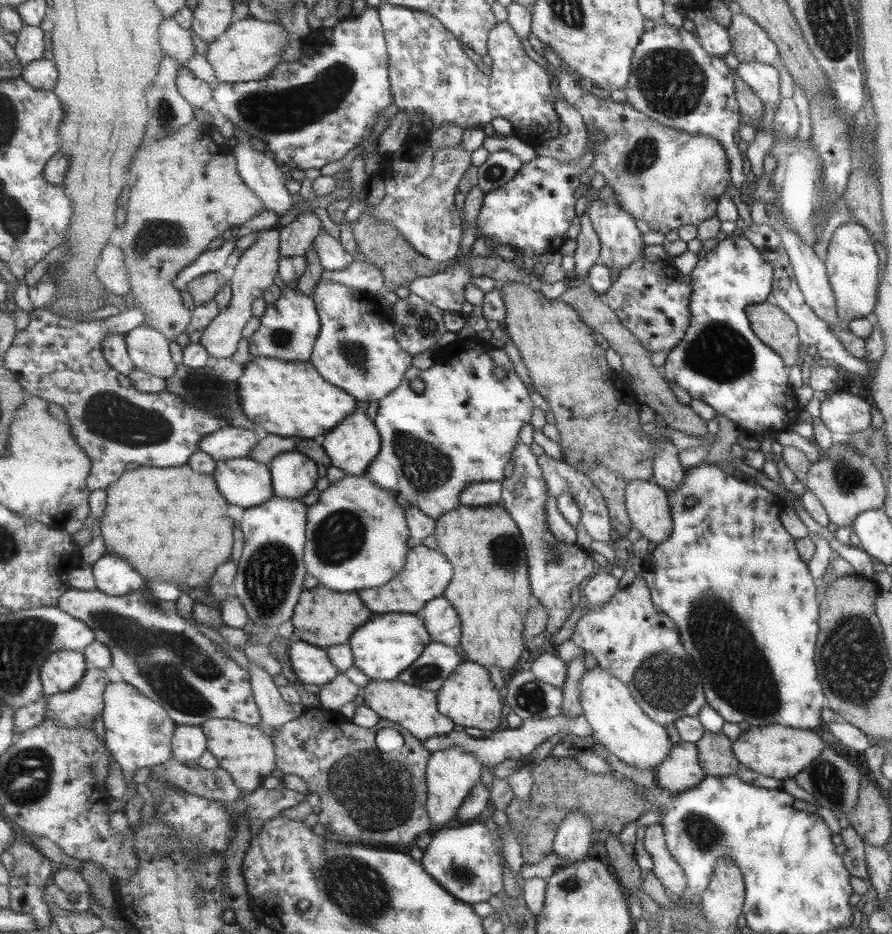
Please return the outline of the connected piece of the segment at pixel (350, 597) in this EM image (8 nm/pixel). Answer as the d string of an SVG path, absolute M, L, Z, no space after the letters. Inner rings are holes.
M319 586L311 592L305 592L305 596L301 596L301 604L297 606L297 612L291 621L296 630L296 638L321 648L328 648L347 644L351 640L351 634L371 618L373 618L373 612L363 604L359 594L335 592L325 586Z

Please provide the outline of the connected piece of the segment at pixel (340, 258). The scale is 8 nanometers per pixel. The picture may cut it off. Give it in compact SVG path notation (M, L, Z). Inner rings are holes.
M326 231L314 240L312 246L320 256L323 268L327 272L341 272L353 262L353 255L345 248L343 241L333 238Z

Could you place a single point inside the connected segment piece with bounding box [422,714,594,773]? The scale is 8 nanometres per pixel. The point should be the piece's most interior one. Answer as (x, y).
(492, 748)

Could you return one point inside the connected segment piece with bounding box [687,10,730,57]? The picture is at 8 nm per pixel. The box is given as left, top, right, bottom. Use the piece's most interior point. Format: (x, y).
(713, 37)

